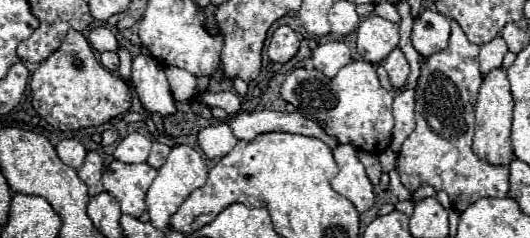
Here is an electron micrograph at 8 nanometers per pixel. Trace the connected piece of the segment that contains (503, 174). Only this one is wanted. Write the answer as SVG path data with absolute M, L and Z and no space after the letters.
M451 21L449 47L427 57L421 65L421 77L415 95L417 127L405 139L395 167L405 189L415 191L421 185L431 185L435 191L445 191L459 213L481 197L507 197L509 191L509 167L493 167L483 163L471 149L475 99L483 83L477 55L479 45L465 37L457 21Z

